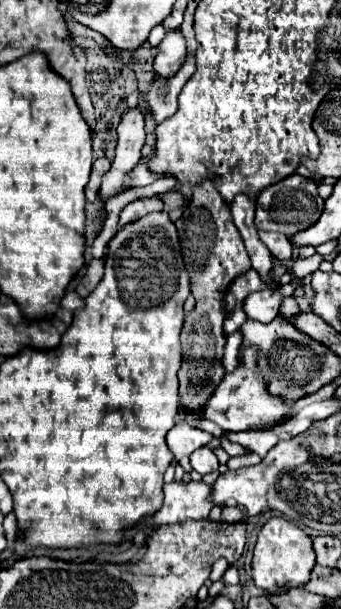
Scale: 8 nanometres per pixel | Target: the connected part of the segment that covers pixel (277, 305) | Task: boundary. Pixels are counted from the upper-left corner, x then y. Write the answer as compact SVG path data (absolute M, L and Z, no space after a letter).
M300 279L299 285L295 285L292 282L282 285L275 291L255 291L255 293L249 293L249 297L245 297L243 301L243 311L249 319L255 319L255 321L261 321L261 323L269 323L273 321L277 315L279 315L279 309L281 309L281 303L285 296L290 296L297 288L304 286L304 280Z

